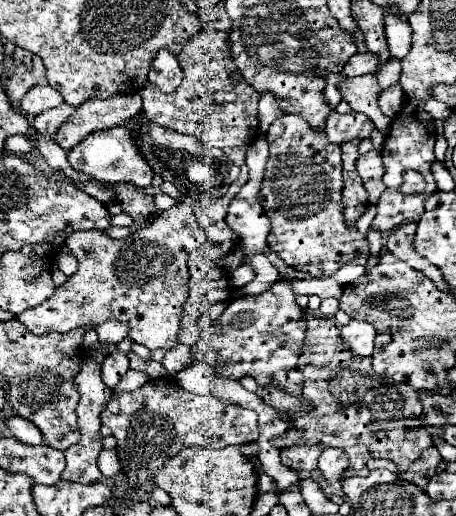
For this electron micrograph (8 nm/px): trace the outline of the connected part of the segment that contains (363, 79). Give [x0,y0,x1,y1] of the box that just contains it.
[338,74,390,134]

